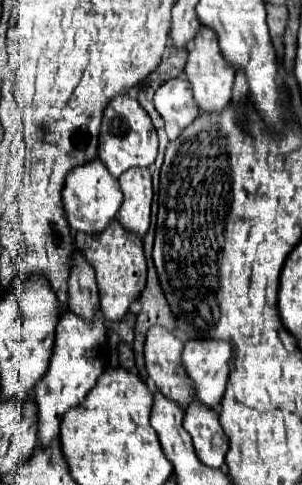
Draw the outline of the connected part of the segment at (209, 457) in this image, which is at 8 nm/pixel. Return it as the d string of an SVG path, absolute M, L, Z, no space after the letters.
M192 401L184 411L184 429L194 441L198 459L208 467L220 467L228 453L228 437L220 425L218 413Z

